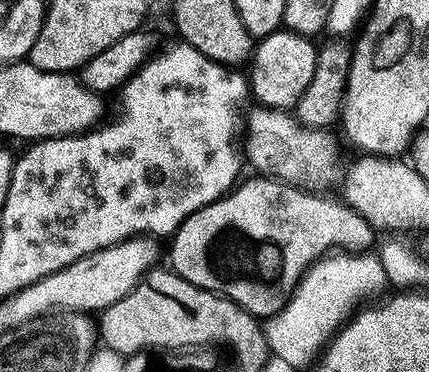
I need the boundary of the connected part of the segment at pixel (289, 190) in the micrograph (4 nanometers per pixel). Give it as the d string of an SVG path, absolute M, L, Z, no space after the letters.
M252 175L249 181L241 180L231 191L219 197L216 201L211 201L206 207L202 207L198 211L194 211L194 215L190 215L180 226L176 228L175 233L171 234L172 241L172 262L170 268L182 279L186 279L190 283L194 283L203 289L209 289L211 293L218 293L228 297L234 303L238 303L250 316L257 319L267 319L272 314L279 312L281 308L288 302L293 289L299 283L301 277L311 267L315 261L325 254L333 251L347 251L349 253L362 253L373 248L372 233L374 227L369 221L358 212L348 206L348 202L343 199L335 201L332 197L324 197L323 192L309 191L298 185L289 185L286 181L278 181L274 177L267 175Z

